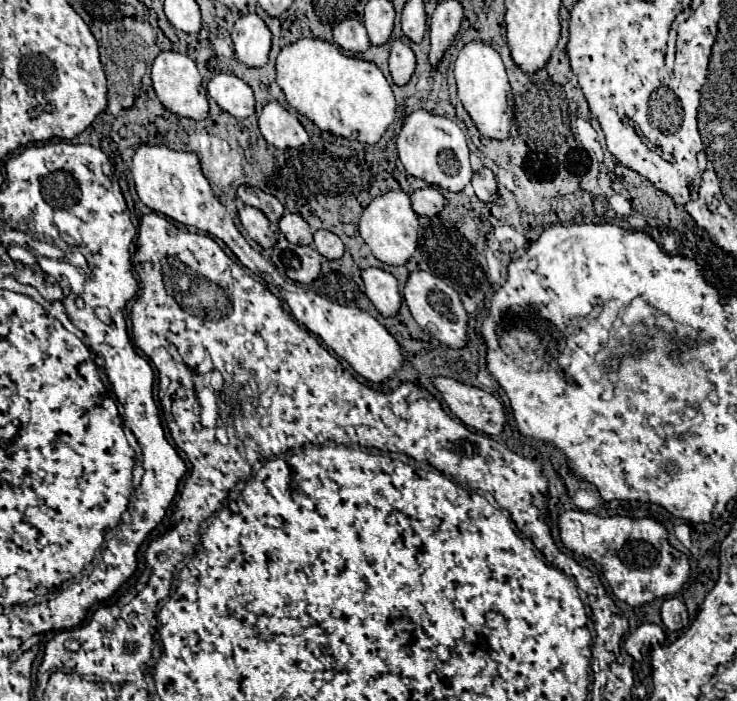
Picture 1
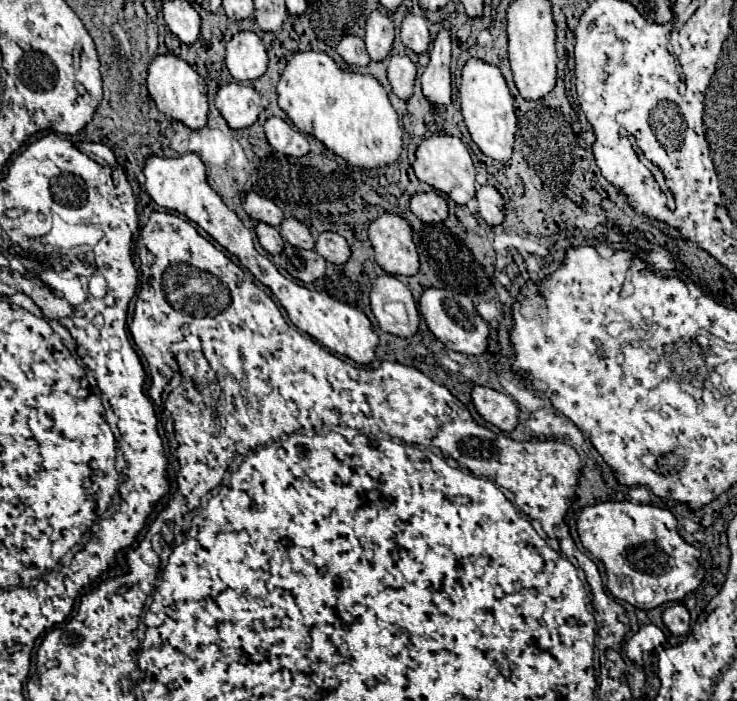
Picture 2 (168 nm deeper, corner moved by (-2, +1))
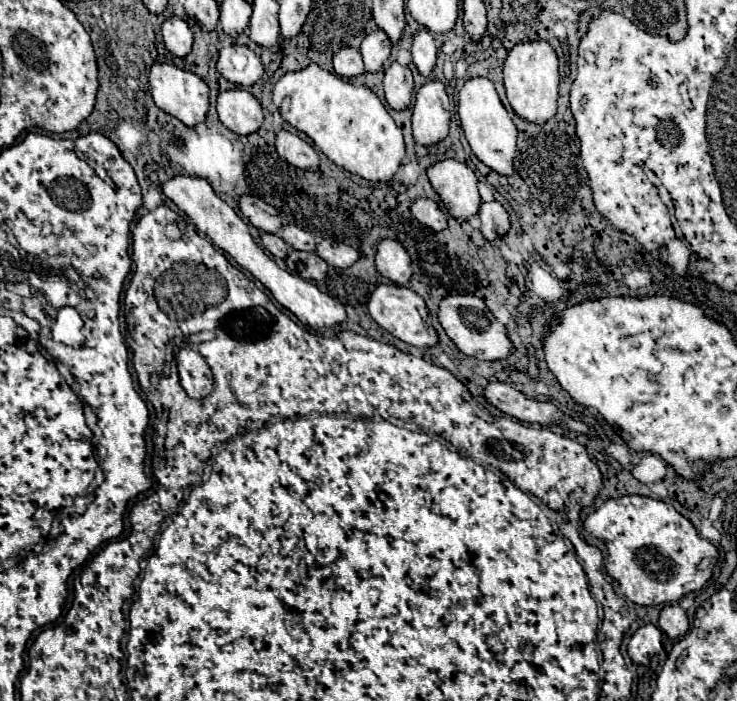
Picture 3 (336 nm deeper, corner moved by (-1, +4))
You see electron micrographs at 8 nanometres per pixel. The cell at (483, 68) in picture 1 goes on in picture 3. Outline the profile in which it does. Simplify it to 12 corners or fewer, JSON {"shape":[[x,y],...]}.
{"shape":[[469,79],[459,117],[471,151],[513,175],[517,127],[493,83]]}

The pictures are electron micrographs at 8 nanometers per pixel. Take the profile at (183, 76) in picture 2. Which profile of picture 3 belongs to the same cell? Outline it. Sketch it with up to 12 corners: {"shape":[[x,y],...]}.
{"shape":[[167,63],[149,73],[155,105],[195,127],[209,111],[209,87]]}

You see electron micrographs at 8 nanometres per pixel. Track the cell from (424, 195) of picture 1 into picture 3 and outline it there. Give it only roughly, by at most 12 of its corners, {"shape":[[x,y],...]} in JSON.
{"shape":[[415,199],[411,213],[431,231],[447,227],[445,215],[431,199]]}

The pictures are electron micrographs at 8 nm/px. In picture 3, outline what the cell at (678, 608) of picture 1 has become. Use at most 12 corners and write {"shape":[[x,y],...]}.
{"shape":[[677,603],[665,605],[659,629],[673,639],[689,629],[685,611]]}

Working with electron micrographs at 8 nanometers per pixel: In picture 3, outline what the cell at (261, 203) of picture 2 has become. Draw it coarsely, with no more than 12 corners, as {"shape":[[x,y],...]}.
{"shape":[[243,195],[239,209],[259,231],[279,233],[279,211]]}

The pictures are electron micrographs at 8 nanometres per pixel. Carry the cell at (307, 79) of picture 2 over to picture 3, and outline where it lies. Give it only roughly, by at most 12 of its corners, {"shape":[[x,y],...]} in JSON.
{"shape":[[319,65],[273,103],[327,159],[391,181],[403,133],[371,89]]}

